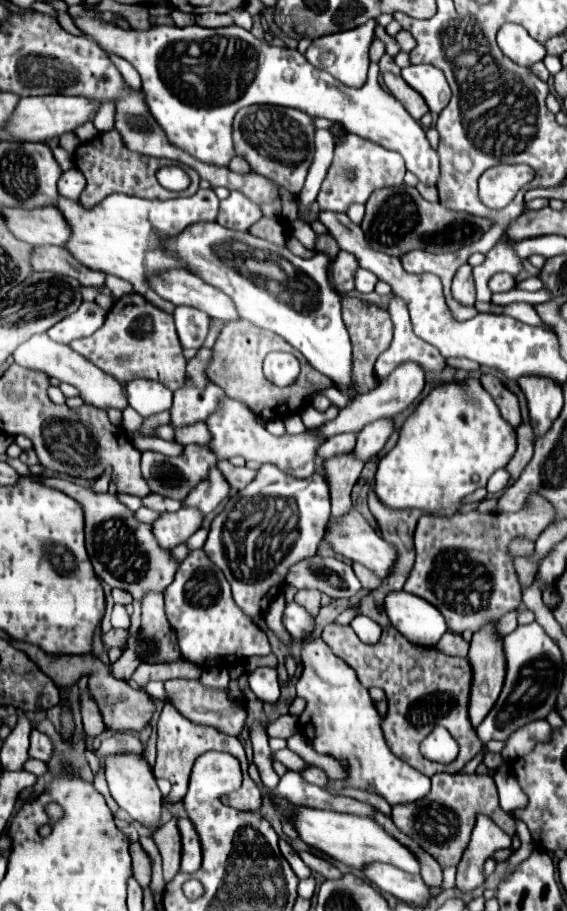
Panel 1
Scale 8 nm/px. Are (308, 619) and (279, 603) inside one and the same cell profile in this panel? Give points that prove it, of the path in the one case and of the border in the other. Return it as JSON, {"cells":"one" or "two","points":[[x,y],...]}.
{"cells":"two","points":[[287,604],[283,613],[283,623],[286,627],[286,630],[290,633],[290,636],[292,636],[294,642]]}

